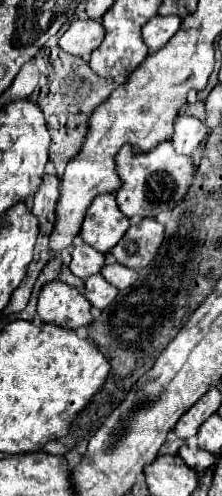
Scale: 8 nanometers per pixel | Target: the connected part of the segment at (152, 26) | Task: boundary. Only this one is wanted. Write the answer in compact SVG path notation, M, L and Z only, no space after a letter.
M153 16L145 26L143 26L143 40L149 46L149 52L159 50L161 46L167 44L167 40L179 30L181 18L177 16Z

